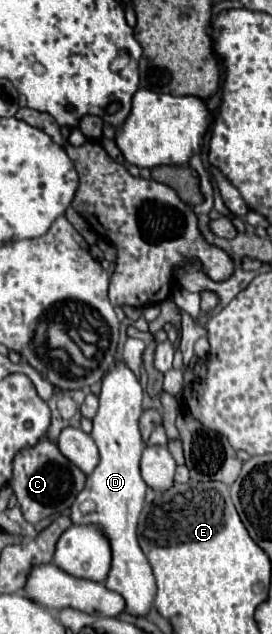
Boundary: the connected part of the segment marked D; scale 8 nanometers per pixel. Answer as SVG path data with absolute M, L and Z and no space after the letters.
M119 360L111 368L101 384L99 410L93 418L93 440L99 448L101 460L91 476L87 476L85 488L79 492L71 506L73 524L101 524L113 546L113 562L105 586L121 594L127 602L125 612L145 616L153 606L157 592L151 566L137 542L137 518L145 502L145 482L141 478L140 460L143 440L139 429L139 416L143 412L143 388L129 366Z

